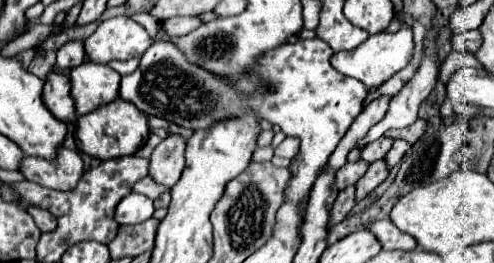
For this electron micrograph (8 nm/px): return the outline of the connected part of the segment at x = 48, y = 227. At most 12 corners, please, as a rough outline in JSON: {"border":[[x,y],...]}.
{"border":[[29,208],[37,226],[43,232],[57,228],[55,216],[47,210]]}

